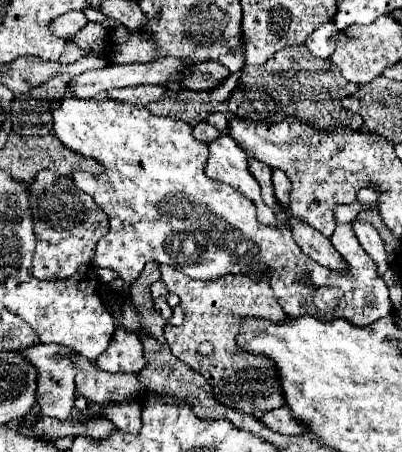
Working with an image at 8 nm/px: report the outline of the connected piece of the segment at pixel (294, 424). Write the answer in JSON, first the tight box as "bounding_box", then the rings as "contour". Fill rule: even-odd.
{"bounding_box":[254,407,306,435],"contour":[[[278,407],[270,413],[256,413],[254,415],[256,419],[260,419],[266,427],[270,427],[272,431],[276,433],[282,433],[282,435],[300,435],[300,433],[306,433],[306,425],[302,425],[302,421],[298,421],[290,407]]]}

